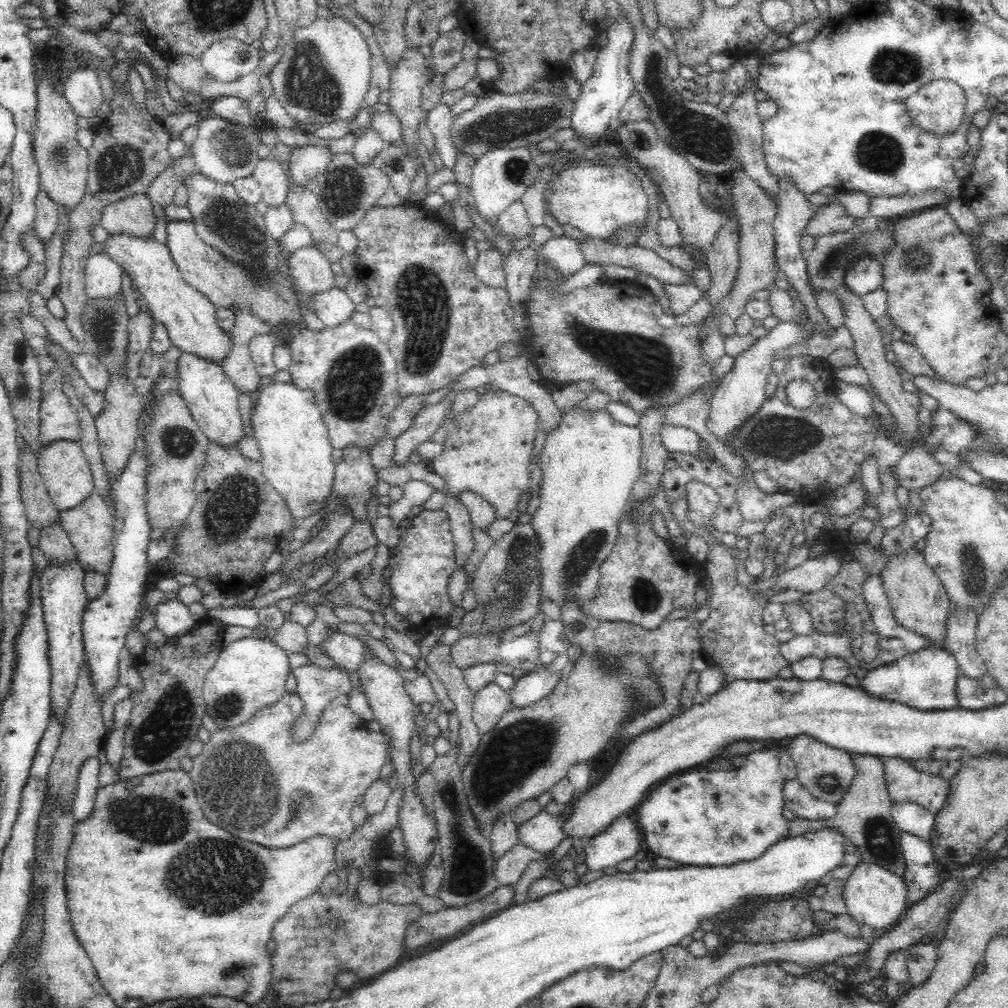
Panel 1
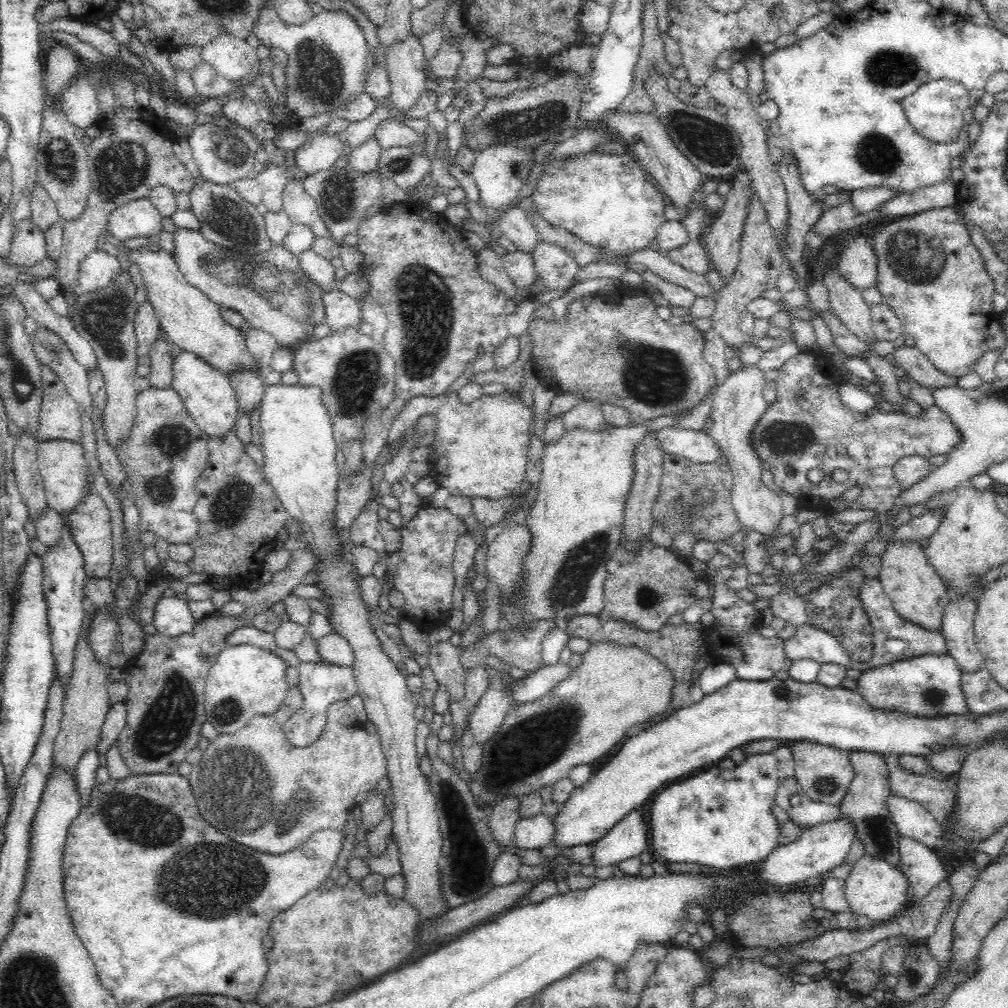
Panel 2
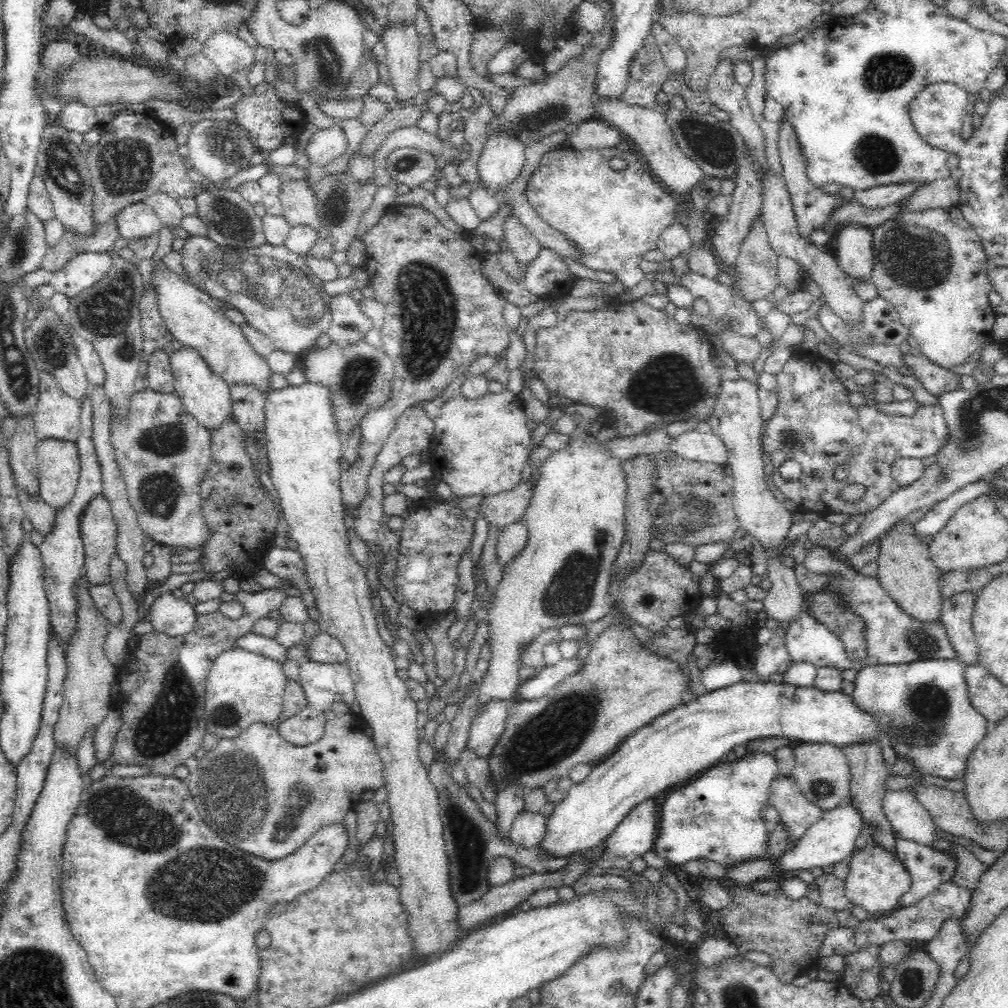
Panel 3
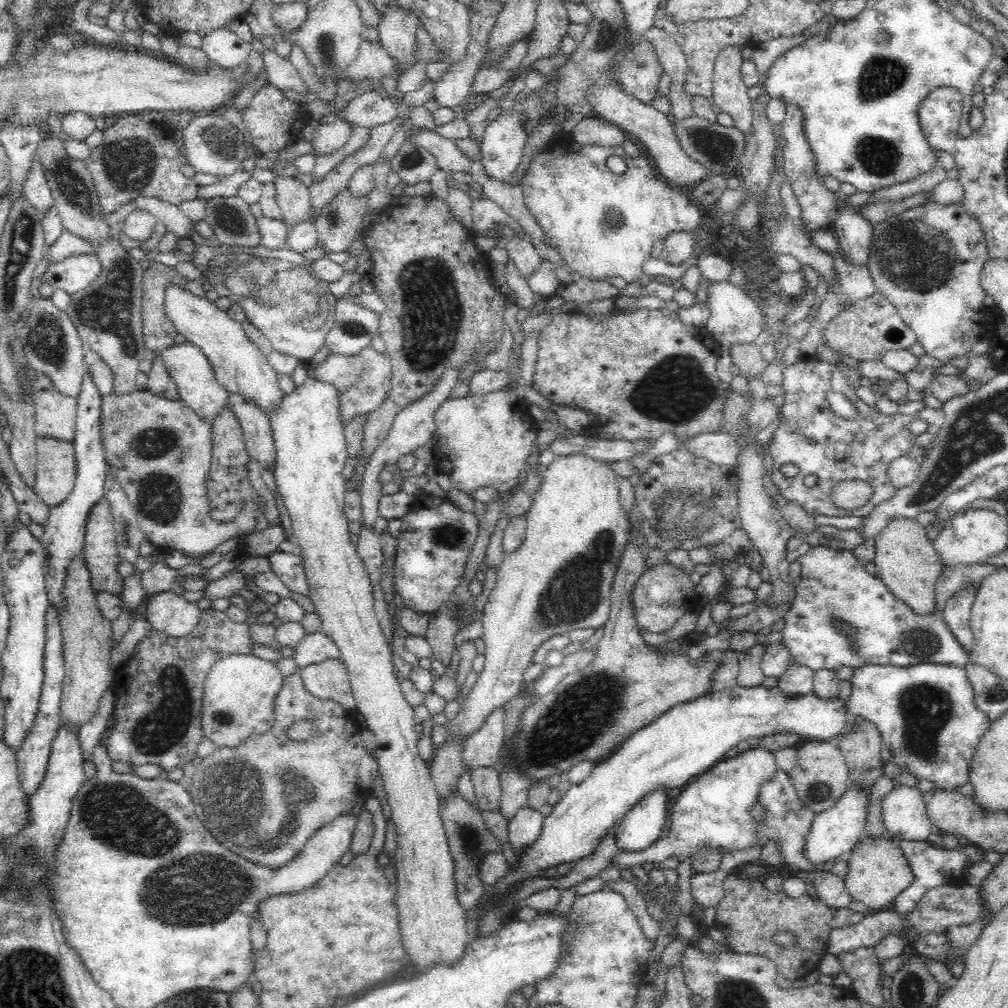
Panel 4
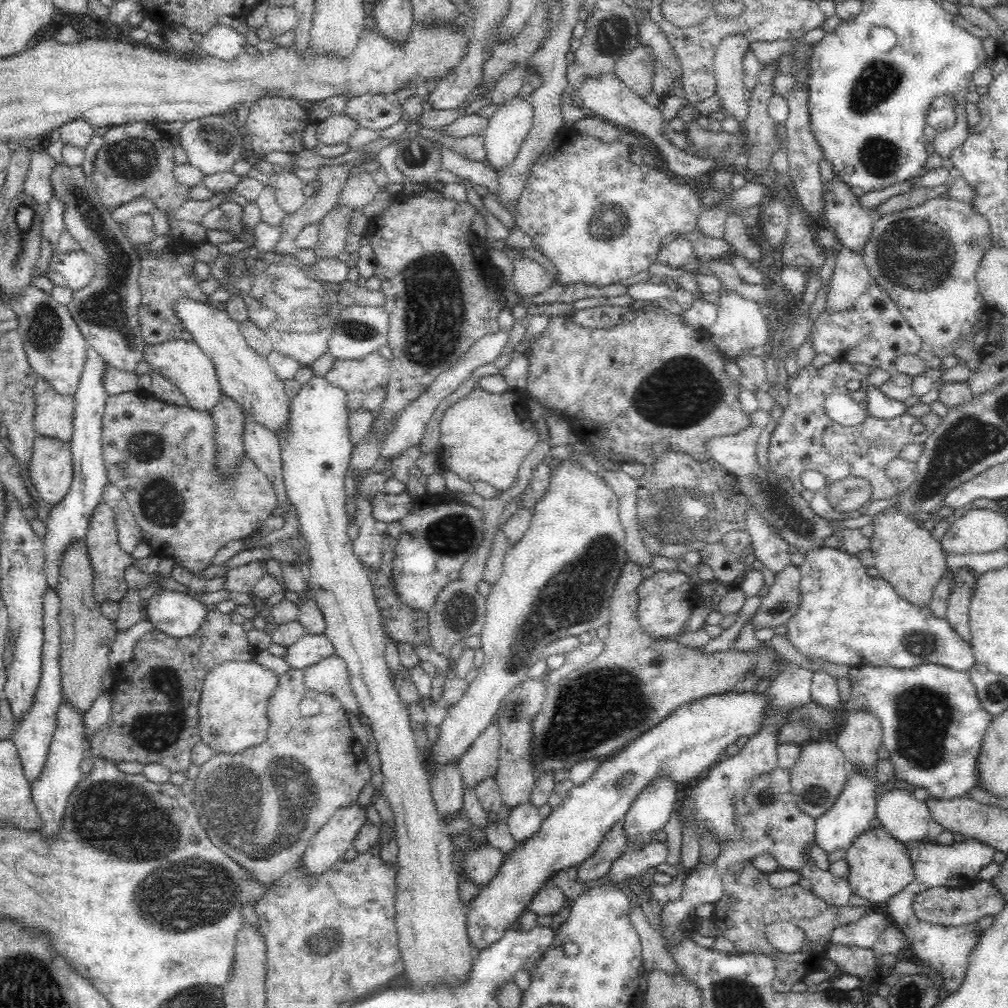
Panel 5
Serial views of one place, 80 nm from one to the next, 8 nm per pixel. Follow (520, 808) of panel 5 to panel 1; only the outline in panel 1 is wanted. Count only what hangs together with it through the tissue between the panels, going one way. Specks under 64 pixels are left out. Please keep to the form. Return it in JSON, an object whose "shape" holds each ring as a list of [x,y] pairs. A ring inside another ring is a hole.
{"shape":[[[545,810],[523,822],[517,830],[519,841],[536,852],[550,853],[565,838],[562,819]]]}

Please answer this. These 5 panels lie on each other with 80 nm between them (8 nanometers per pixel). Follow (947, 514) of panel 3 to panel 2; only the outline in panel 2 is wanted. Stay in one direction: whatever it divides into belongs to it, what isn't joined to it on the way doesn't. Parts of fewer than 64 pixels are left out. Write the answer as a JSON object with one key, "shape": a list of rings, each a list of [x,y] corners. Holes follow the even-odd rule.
{"shape":[[[941,509],[926,510],[894,528],[887,541],[895,543],[896,541],[919,541],[921,538],[929,538],[938,528],[940,520],[942,520]]]}

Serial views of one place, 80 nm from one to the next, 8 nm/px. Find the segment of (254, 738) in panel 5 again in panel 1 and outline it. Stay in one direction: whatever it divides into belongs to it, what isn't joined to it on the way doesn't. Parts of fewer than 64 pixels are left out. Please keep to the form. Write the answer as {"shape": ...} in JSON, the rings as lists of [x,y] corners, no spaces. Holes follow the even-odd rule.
{"shape":[[[244,636],[222,646],[220,657],[205,676],[203,698],[208,714],[218,727],[238,727],[248,722],[258,708],[275,704],[286,693],[285,685],[292,674],[290,658],[272,639],[262,636]]]}

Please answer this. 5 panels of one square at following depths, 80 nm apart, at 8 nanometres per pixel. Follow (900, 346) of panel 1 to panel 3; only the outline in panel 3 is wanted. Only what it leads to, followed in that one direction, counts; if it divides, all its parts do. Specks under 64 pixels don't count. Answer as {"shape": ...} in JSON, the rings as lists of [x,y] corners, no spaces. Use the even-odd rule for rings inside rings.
{"shape":[[[920,351],[904,353],[902,357],[904,357],[904,366],[910,369],[911,374],[930,394],[938,396],[942,392],[962,388],[960,374],[938,366],[923,353],[920,354]]]}

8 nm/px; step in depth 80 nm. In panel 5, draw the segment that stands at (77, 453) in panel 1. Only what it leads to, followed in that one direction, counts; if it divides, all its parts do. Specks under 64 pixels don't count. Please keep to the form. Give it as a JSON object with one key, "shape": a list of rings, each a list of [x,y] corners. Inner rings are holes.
{"shape":[[[36,434],[29,477],[38,496],[54,506],[71,489],[73,457],[69,442]]]}

